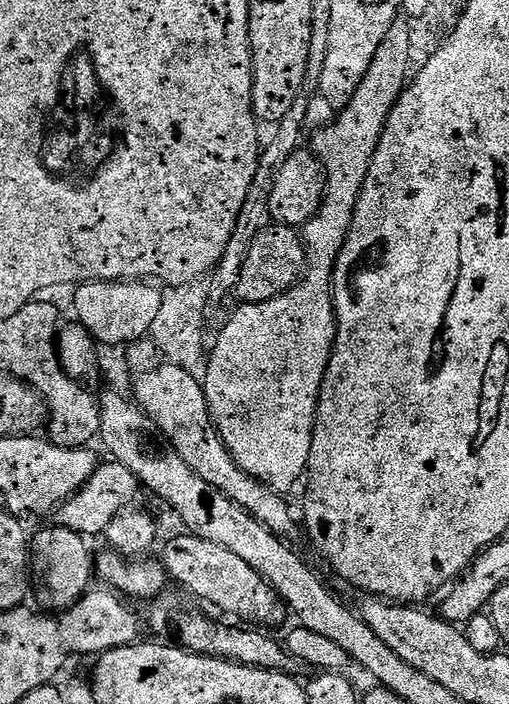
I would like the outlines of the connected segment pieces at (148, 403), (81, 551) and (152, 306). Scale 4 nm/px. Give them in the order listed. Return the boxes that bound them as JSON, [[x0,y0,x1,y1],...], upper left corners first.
[[131,362,298,538],[29,524,94,610],[74,278,163,346]]

